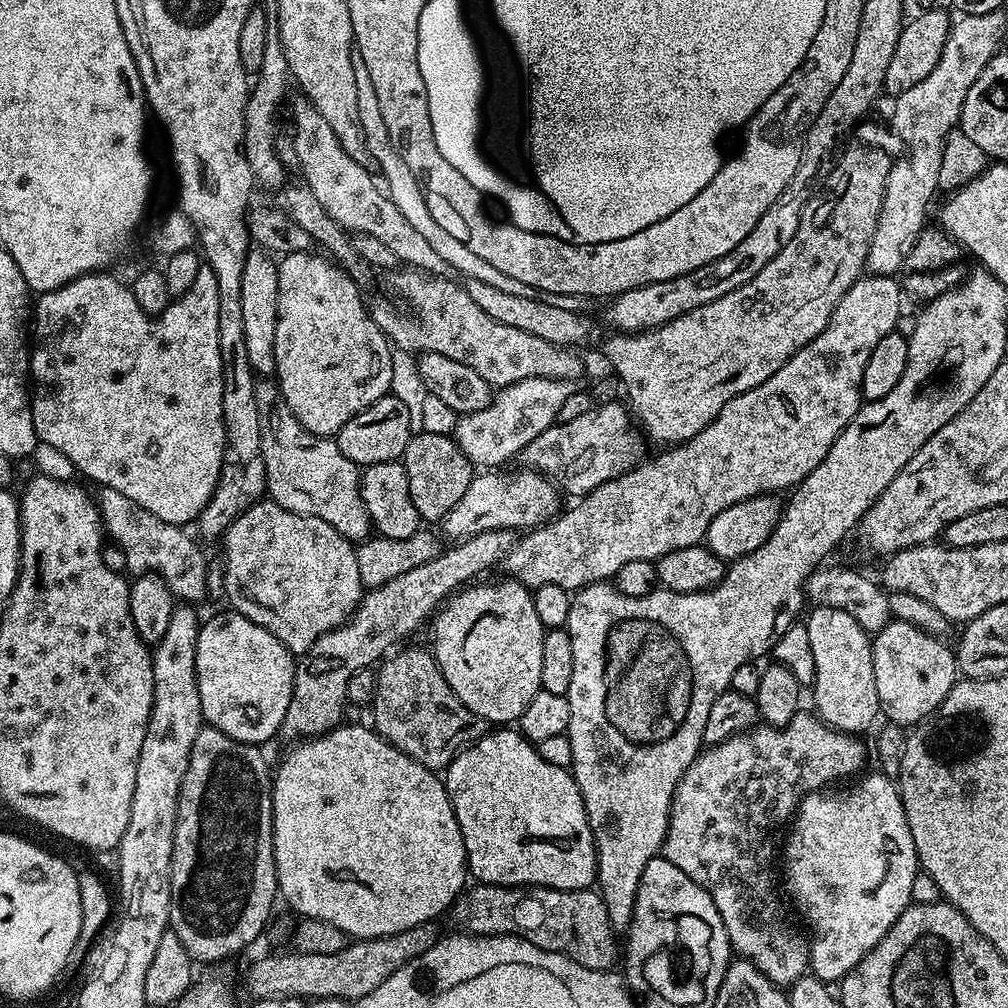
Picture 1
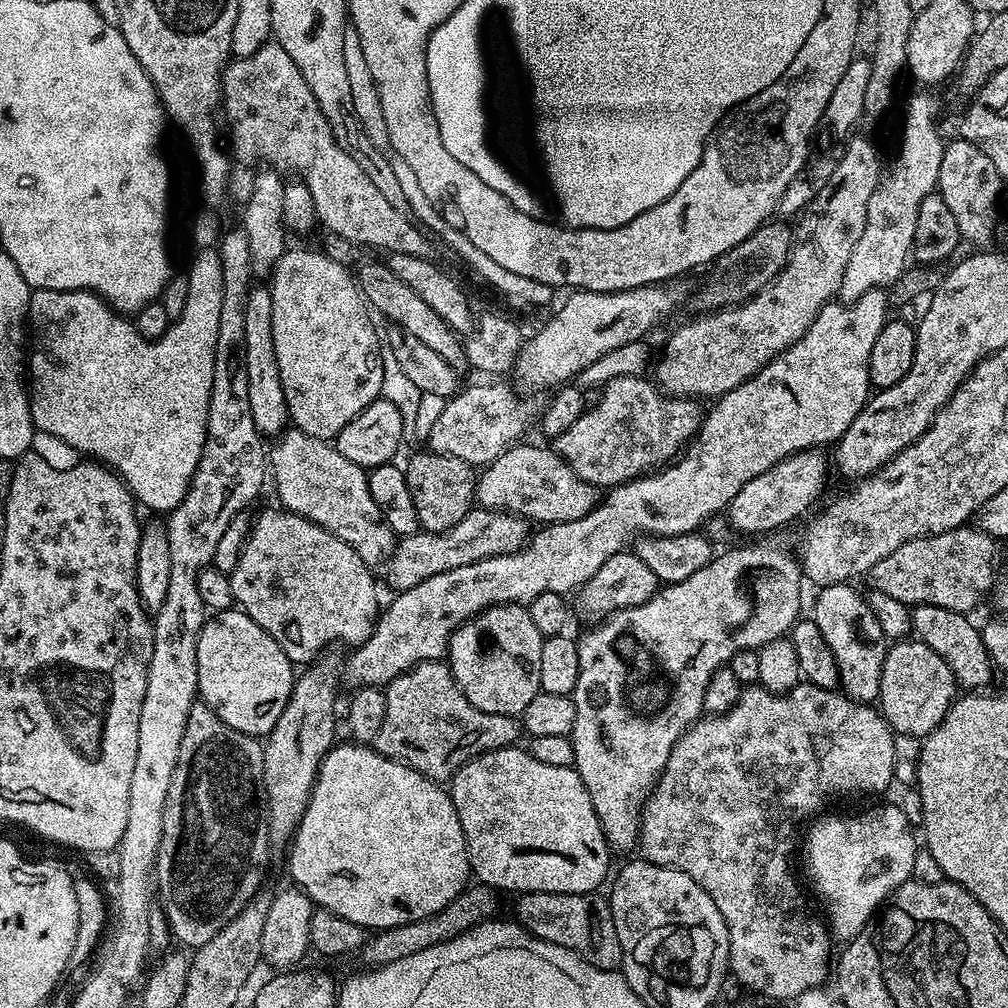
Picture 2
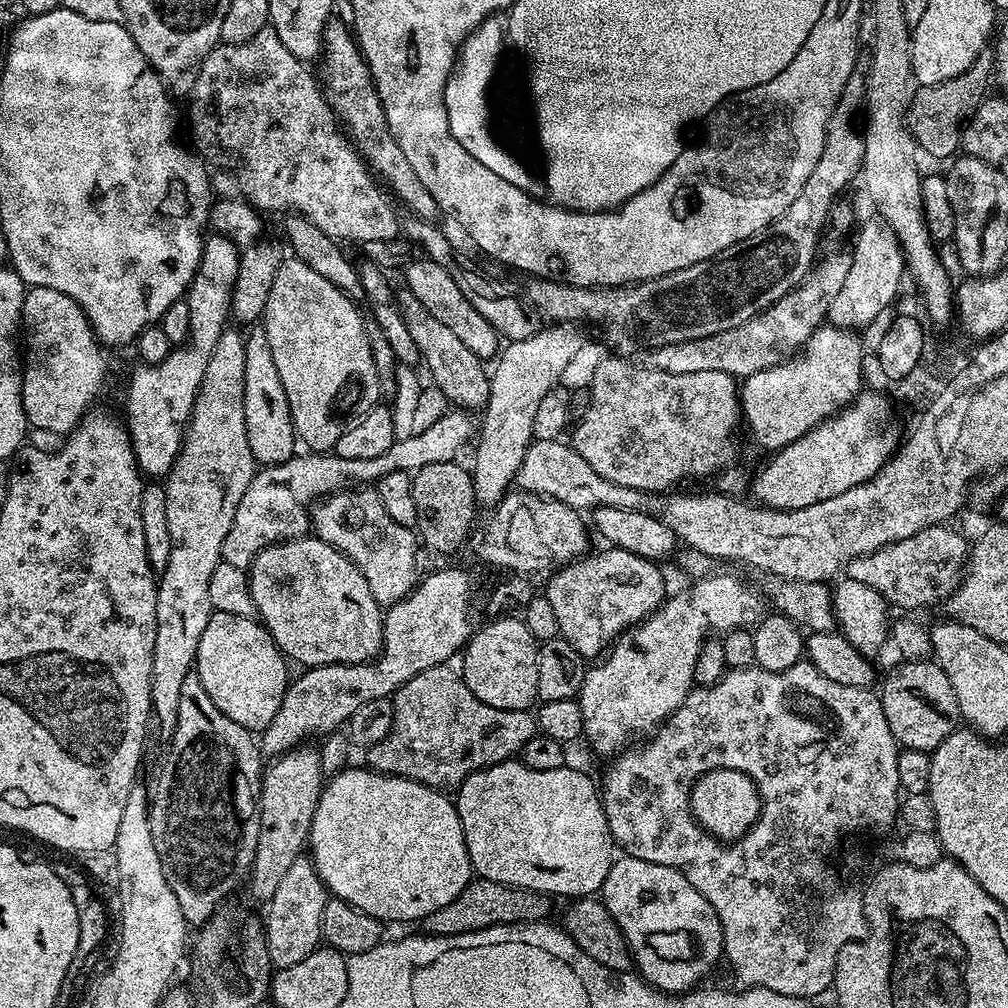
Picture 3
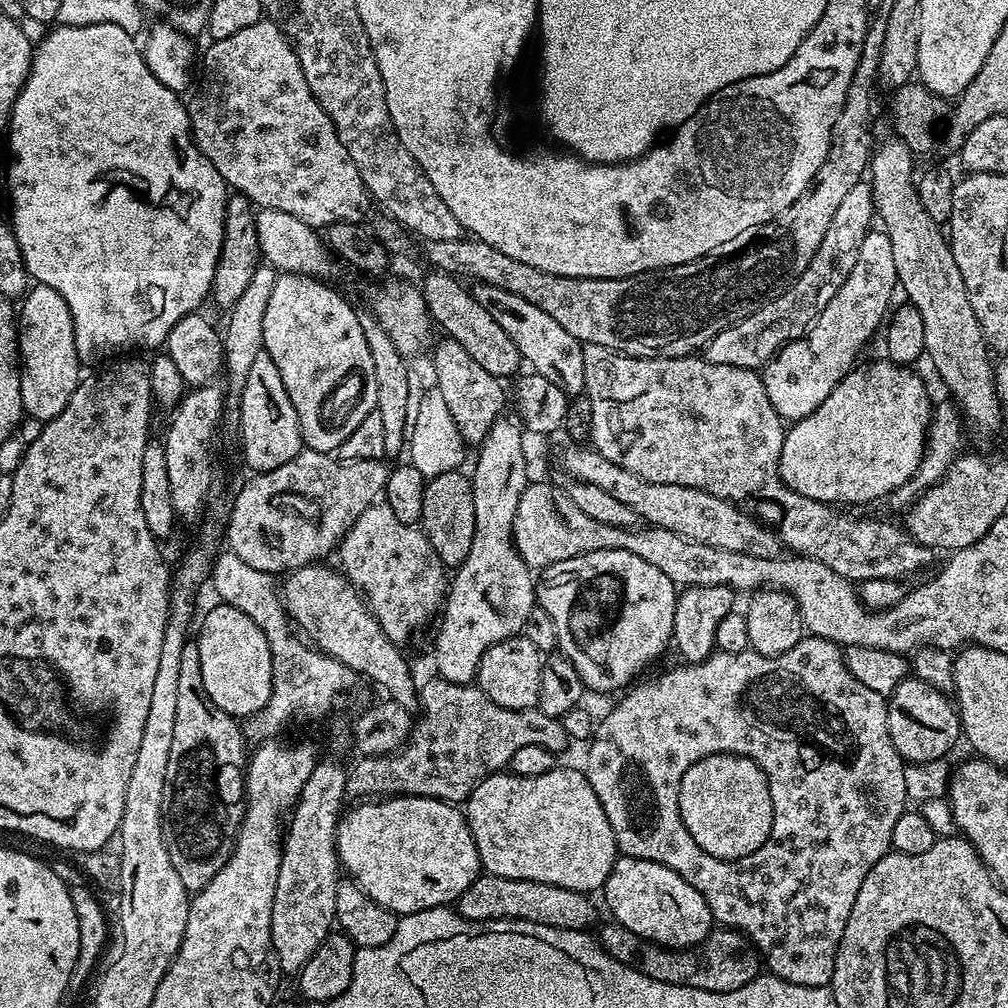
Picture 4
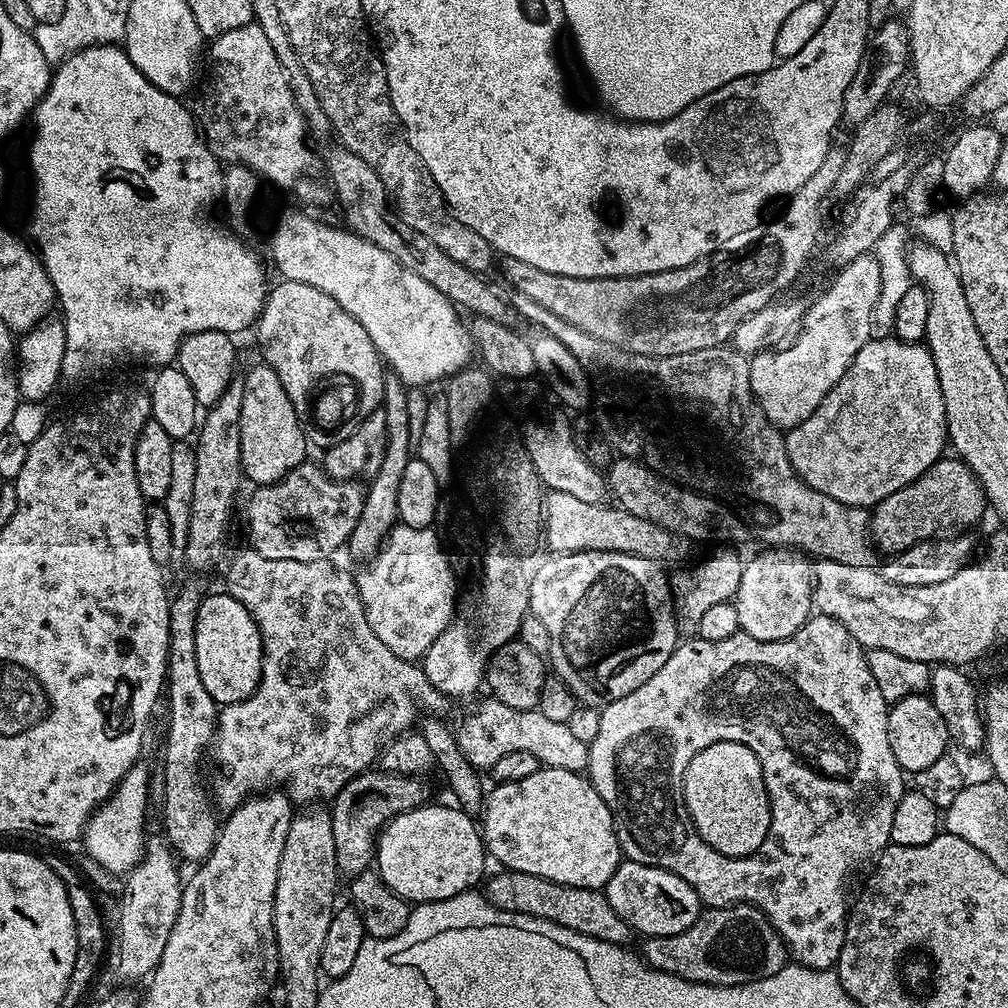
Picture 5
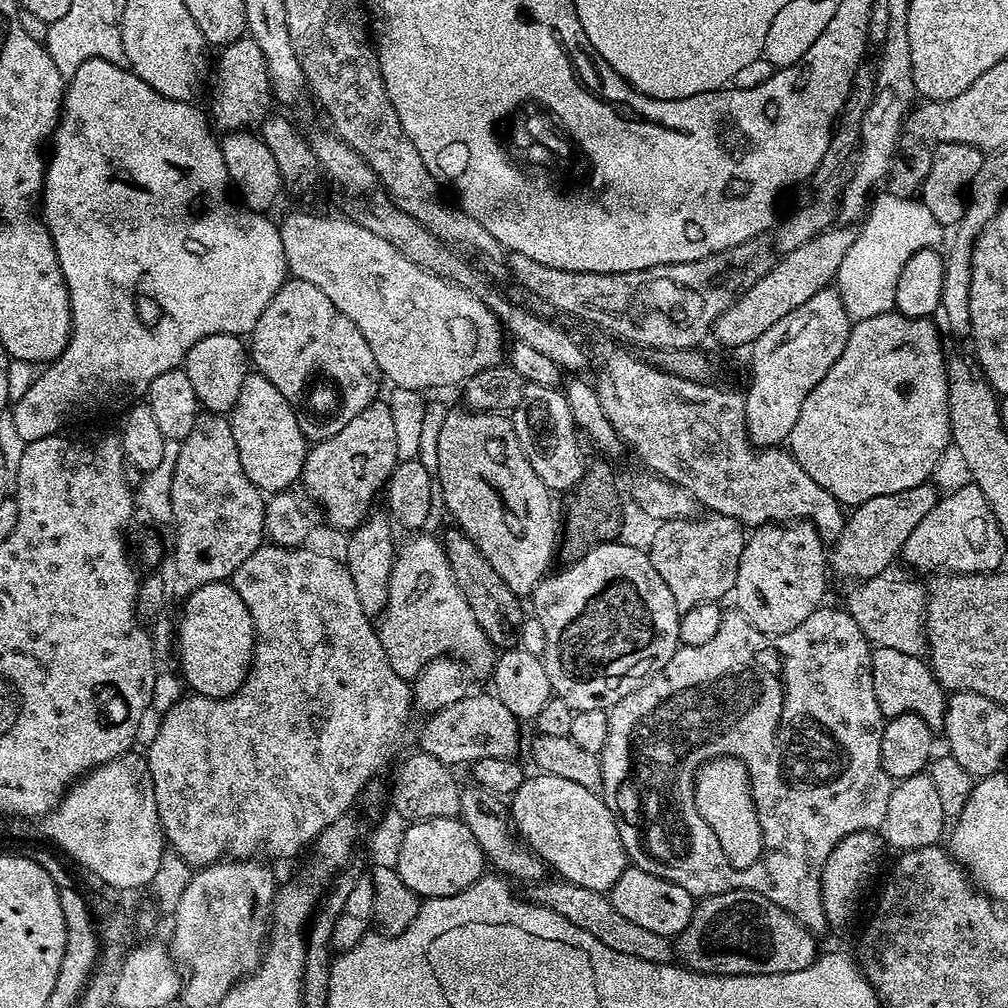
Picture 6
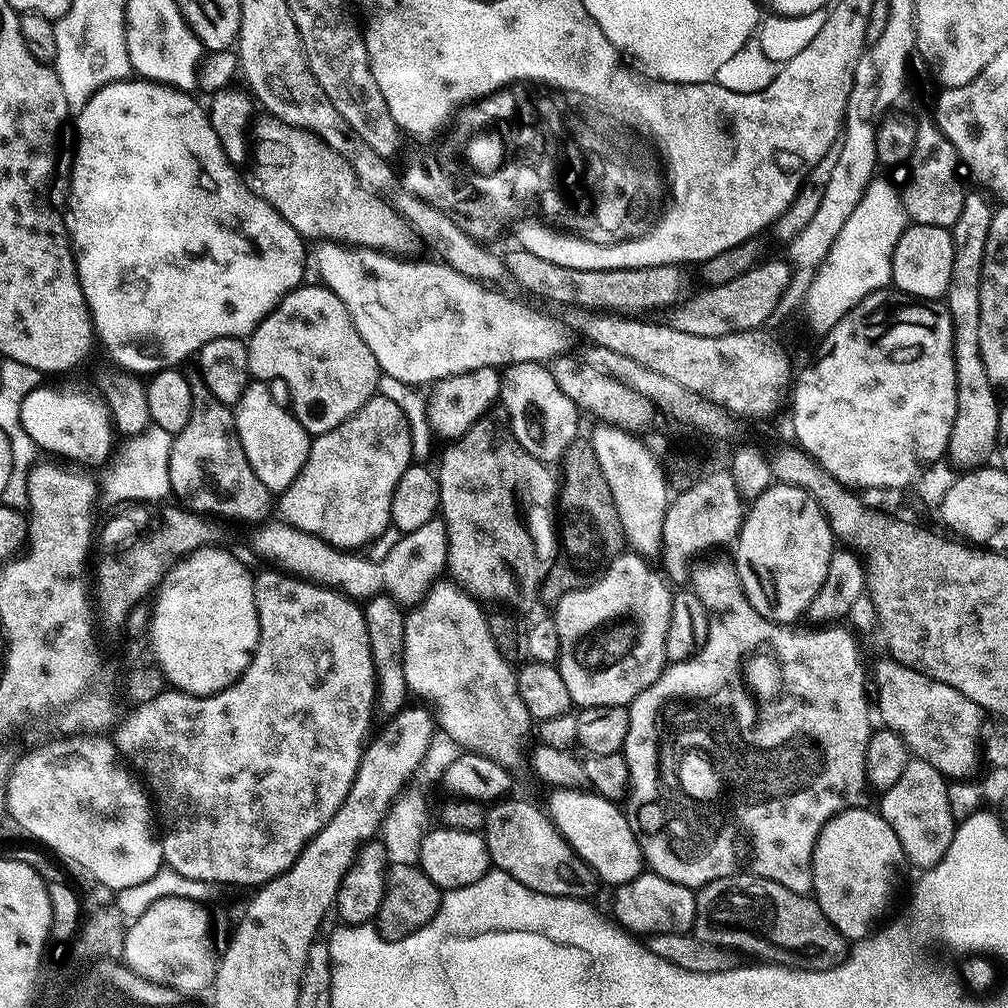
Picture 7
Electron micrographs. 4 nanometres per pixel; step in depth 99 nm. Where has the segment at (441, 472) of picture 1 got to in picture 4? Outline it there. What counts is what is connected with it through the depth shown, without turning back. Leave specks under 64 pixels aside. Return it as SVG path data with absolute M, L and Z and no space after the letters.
M449 470L446 474L431 477L424 485L422 494L422 518L419 527L430 546L436 551L436 556L445 569L455 570L462 562L466 562L466 554L470 554L470 546L474 543L474 494L472 481L463 471Z

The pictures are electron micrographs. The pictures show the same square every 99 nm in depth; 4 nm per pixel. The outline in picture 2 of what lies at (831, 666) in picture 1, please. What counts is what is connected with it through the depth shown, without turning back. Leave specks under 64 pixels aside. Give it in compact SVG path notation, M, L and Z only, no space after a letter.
M846 583L819 589L815 593L816 609L810 612L810 616L818 630L822 630L822 638L826 638L830 654L834 654L840 675L838 684L844 695L857 704L871 705L880 698L886 637L882 634L882 626L878 626L878 618L868 608L867 599L859 596L852 587L851 583Z

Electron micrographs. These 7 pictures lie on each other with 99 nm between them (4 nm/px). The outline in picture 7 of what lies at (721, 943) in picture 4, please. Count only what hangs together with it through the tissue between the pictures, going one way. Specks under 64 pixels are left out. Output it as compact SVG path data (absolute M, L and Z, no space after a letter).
M733 874L726 878L718 878L705 888L699 889L696 892L696 924L717 924L720 928L741 928L744 932L753 932L754 935L761 936L780 948L801 952L813 969L833 968L848 958L849 941L835 929L811 895L800 896L794 890L786 890L786 886L778 886L778 882L770 882L755 874L747 875Z

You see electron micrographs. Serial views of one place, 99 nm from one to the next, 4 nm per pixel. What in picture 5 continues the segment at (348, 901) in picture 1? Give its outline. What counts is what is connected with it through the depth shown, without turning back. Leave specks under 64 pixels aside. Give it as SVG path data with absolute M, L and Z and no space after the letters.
M435 802L421 804L420 807L412 808L389 820L378 833L374 867L386 882L386 886L394 890L394 894L398 894L413 905L439 904L441 900L454 898L458 894L475 889L485 879L486 849L481 829L477 821L475 824L472 821L475 819L463 808L451 807L447 808L446 805Z

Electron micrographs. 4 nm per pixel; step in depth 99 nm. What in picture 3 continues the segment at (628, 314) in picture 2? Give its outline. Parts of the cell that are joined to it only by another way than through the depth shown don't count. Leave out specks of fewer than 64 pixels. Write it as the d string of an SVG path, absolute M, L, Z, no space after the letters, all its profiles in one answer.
M548 324L530 338L507 343L495 357L496 369L493 367L490 372L488 403L482 409L484 417L478 420L478 439L474 444L476 461L470 464L477 505L499 504L516 484L522 458L526 458L526 450L534 439L532 431L538 406L550 389L563 381L560 379L564 371L582 348L581 332L573 324Z

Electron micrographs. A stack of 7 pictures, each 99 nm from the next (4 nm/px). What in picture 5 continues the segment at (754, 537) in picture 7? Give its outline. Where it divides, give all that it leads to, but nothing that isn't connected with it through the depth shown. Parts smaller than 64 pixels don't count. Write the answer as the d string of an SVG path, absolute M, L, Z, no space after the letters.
M772 546L764 551L768 552L760 552L745 563L742 582L738 582L734 603L740 631L762 642L790 640L814 612L814 564L799 550Z

